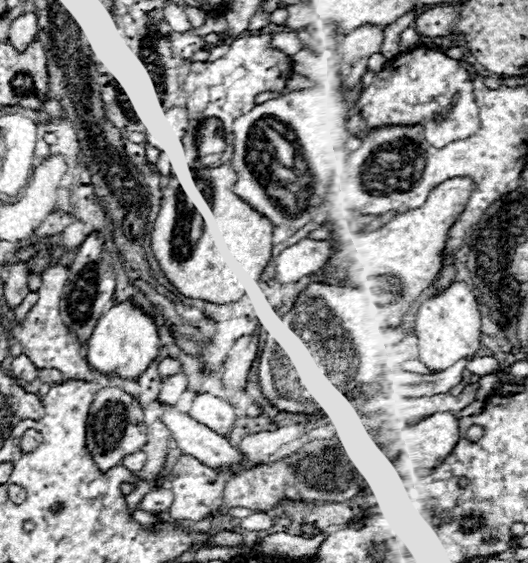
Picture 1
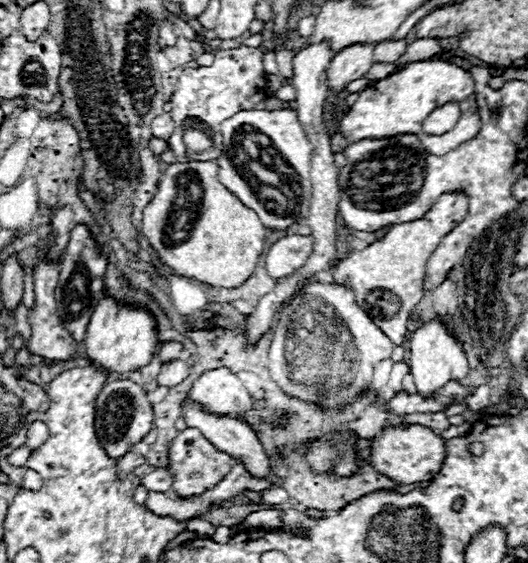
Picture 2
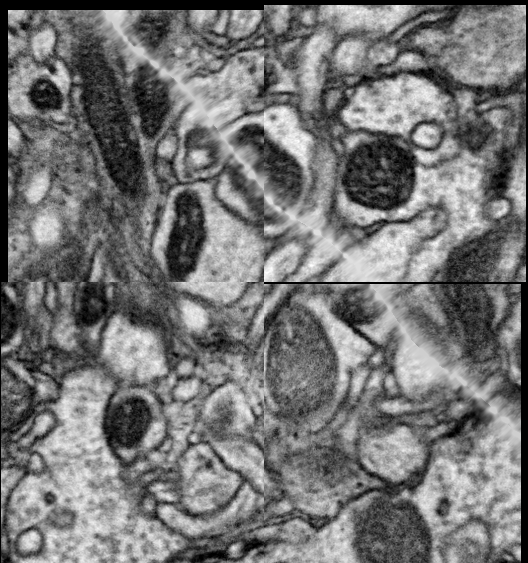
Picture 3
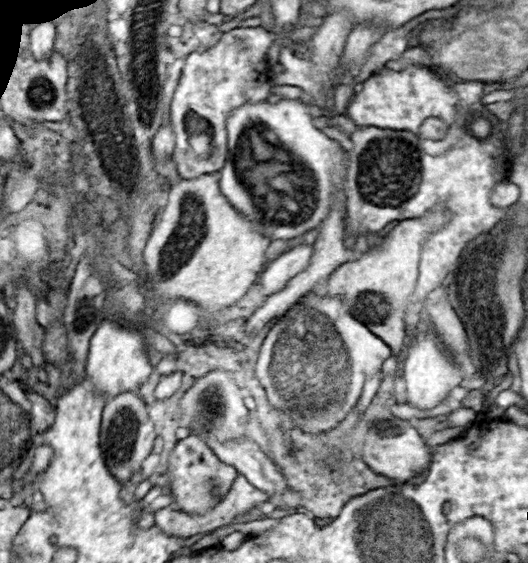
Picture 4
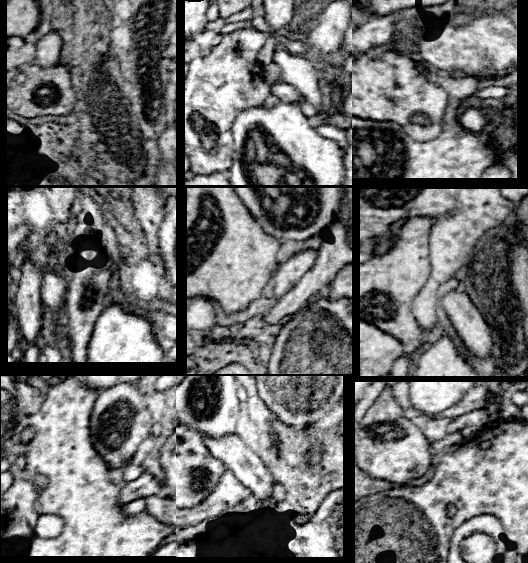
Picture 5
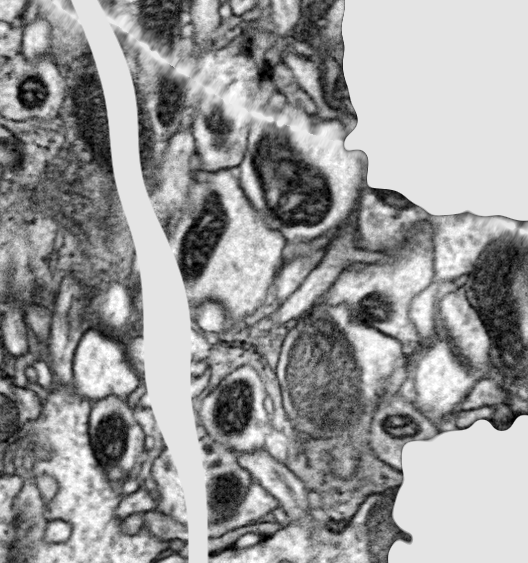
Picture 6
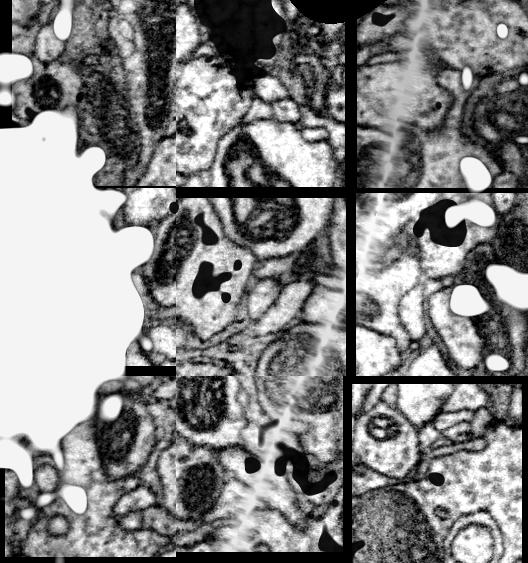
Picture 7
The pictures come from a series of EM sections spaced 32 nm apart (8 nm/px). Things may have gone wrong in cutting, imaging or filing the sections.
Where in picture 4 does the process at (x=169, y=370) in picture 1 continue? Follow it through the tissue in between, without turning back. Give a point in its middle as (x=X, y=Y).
(x=168, y=365)

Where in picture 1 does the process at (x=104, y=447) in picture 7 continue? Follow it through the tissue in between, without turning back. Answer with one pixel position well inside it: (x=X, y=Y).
(x=116, y=428)

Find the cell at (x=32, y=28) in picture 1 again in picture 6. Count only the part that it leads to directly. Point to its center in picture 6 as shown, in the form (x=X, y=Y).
(x=36, y=44)

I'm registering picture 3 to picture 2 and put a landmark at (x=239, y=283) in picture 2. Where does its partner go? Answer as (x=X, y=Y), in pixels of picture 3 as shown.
(x=236, y=296)

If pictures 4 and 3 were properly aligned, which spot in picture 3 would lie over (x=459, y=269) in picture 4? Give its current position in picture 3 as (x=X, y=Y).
(x=449, y=270)

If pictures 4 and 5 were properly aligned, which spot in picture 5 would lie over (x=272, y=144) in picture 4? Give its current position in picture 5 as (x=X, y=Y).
(x=274, y=145)

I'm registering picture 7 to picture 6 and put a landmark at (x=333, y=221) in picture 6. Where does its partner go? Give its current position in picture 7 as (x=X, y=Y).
(x=303, y=237)

